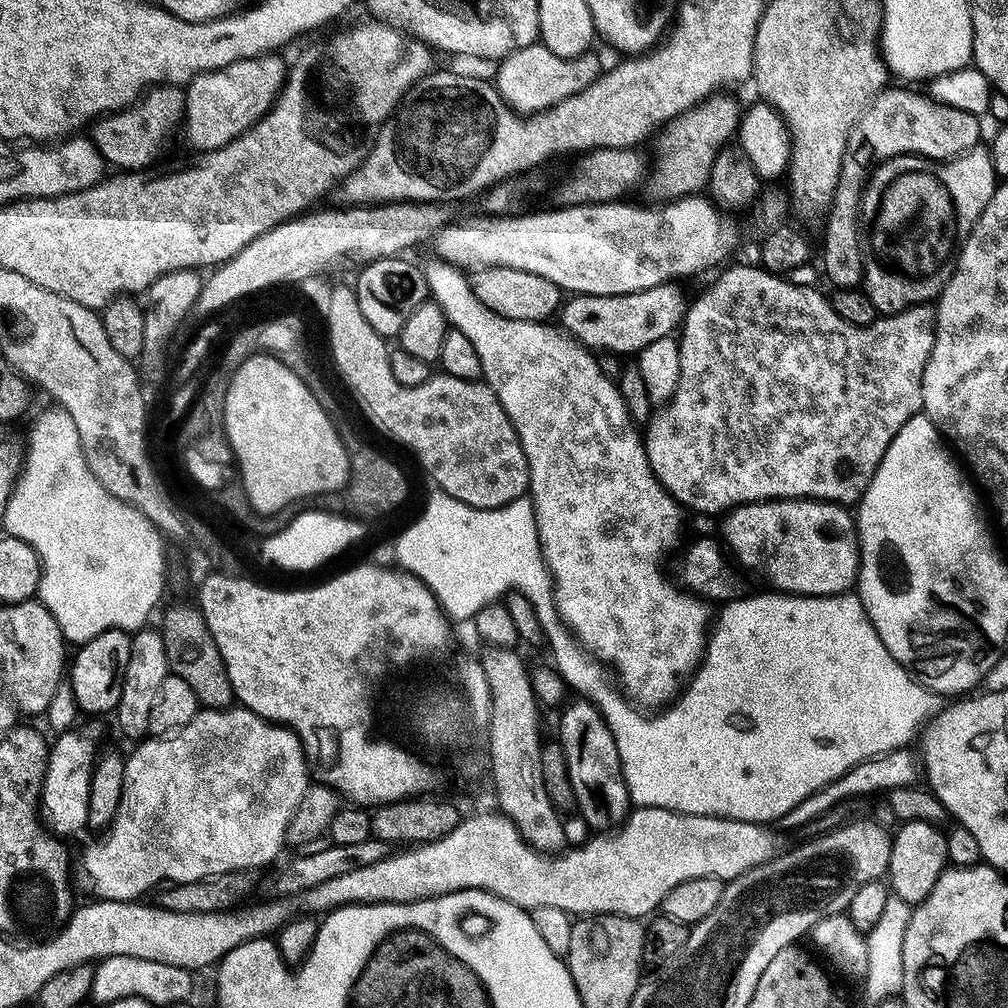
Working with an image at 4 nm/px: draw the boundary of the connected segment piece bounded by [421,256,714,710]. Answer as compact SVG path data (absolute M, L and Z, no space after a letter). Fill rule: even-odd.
M432 256L430 258L431 259L426 262L423 261L421 268L424 272L424 277L427 280L428 291L431 299L439 304L441 312L444 313L444 317L447 320L447 323L453 329L454 327L458 328L459 332L467 339L465 341L476 352L476 356L480 360L480 371L482 373L483 383L489 384L495 390L496 396L499 398L501 406L506 410L508 417L512 419L512 425L514 425L516 432L518 435L520 435L520 445L522 446L522 450L528 459L528 482L530 485L530 499L532 501L532 507L536 510L536 529L540 535L540 551L544 553L544 562L548 565L548 571L552 578L554 603L556 605L556 611L560 613L560 619L564 621L564 624L568 628L569 632L571 632L572 635L576 637L577 644L579 644L580 647L583 648L589 656L599 660L600 663L605 666L610 666L610 668L612 664L613 669L611 668L611 671L613 673L616 671L617 674L620 675L621 682L624 683L624 688L622 687L623 695L627 697L627 699L631 701L633 705L639 706L644 710L663 709L665 705L667 705L669 701L671 701L673 697L675 697L677 693L679 693L681 689L685 687L686 681L689 679L689 677L691 677L692 673L695 672L697 668L699 668L701 660L704 659L704 649L708 647L708 637L710 635L710 624L708 628L708 619L710 619L711 616L713 619L714 612L711 612L711 610L708 609L702 601L700 601L703 599L701 599L699 595L693 594L691 591L685 590L680 586L675 588L675 586L672 585L666 577L664 577L664 572L662 569L660 569L660 563L663 562L664 555L666 555L667 552L670 551L671 548L674 547L675 544L680 540L680 511L682 511L682 508L681 505L677 503L675 498L673 498L671 494L669 494L669 492L667 492L667 490L662 487L660 484L660 479L658 479L658 477L652 473L652 467L650 466L648 455L644 449L644 441L642 439L641 429L638 430L634 425L632 425L632 423L634 423L634 417L632 413L628 411L628 401L624 399L623 394L620 392L617 381L613 379L613 377L611 380L611 378L608 377L602 369L600 369L599 362L596 361L594 357L592 357L595 355L593 355L589 349L585 348L579 340L569 336L567 331L559 330L560 332L555 332L555 330L551 328L553 325L548 322L537 322L534 320L507 320L498 314L494 314L489 310L489 308L482 306L482 302L478 302L477 296L472 292L472 285L469 277L461 269L454 267L453 264L447 263L437 256Z

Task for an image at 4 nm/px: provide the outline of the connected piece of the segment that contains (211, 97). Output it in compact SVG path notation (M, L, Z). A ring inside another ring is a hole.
M265 54L239 60L213 72L195 76L187 85L184 97L184 120L188 124L188 140L201 153L222 148L238 139L259 122L276 102L286 77L286 60L280 54Z

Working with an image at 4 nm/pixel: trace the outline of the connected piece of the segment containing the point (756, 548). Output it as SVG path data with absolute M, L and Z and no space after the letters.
M766 500L758 504L741 504L740 507L731 509L723 517L724 540L732 547L732 552L748 568L757 568L771 587L778 592L787 592L793 596L838 596L849 591L848 588L857 583L860 574L860 541L858 539L858 524L847 507L842 504L832 504L828 500Z

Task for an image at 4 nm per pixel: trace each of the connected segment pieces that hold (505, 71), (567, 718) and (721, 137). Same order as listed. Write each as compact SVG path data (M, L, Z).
M542 42L520 48L499 61L497 68L500 69L494 77L496 89L500 91L501 98L508 103L513 112L541 112L543 108L549 108L586 90L604 72L614 70L618 66L622 59L621 53L611 46L603 47L589 50L583 56L577 56L575 60L558 58L558 54L551 52Z
M587 698L574 700L559 713L561 716L558 743L564 749L578 815L588 823L589 829L597 833L607 832L623 822L630 811L628 787L620 765L618 746L614 742L614 734L610 734L610 726L596 705Z
M724 95L710 96L659 129L660 153L656 156L656 169L653 172L651 169L646 176L649 201L674 201L707 189L714 158L727 145L724 143L737 135L740 127L742 108Z

